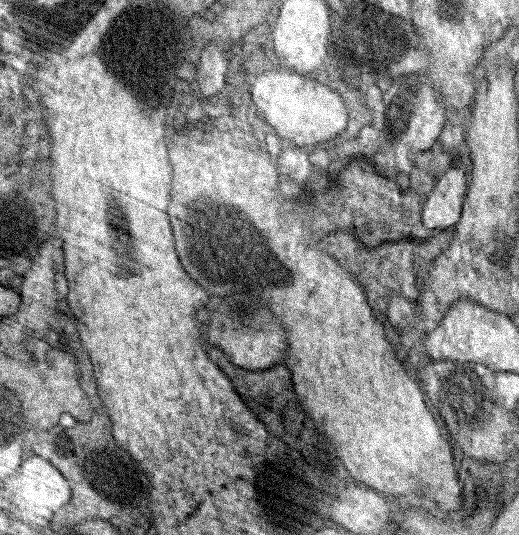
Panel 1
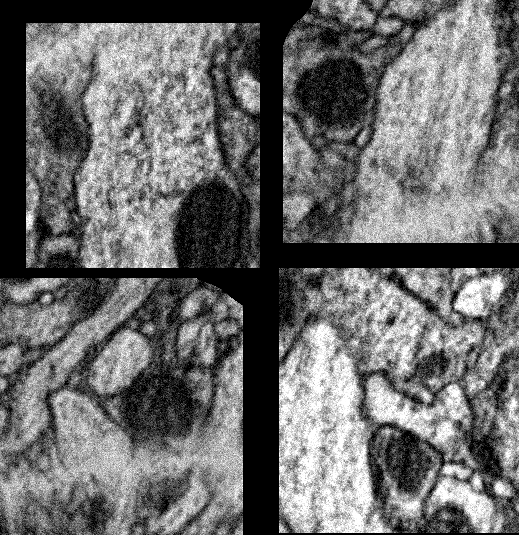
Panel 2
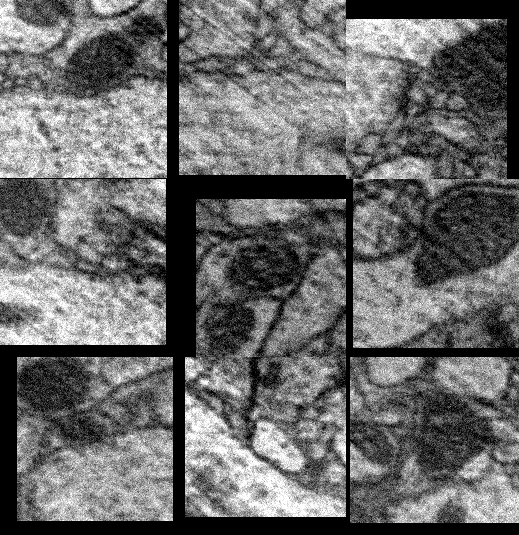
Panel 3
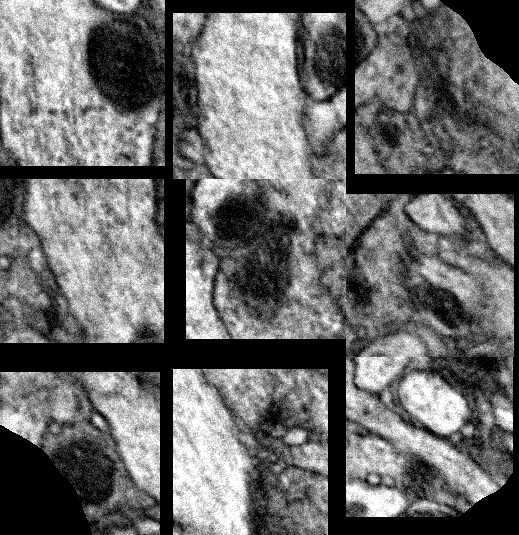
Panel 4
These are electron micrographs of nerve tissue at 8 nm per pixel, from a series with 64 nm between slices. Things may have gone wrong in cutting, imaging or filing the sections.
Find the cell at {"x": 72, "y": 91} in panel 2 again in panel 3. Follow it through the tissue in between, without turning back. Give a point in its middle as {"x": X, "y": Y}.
{"x": 99, "y": 54}

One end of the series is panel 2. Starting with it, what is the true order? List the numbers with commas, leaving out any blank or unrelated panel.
2, 4, 1, 3

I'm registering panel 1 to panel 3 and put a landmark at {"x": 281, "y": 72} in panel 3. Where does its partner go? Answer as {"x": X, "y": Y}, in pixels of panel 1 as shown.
{"x": 72, "y": 313}

